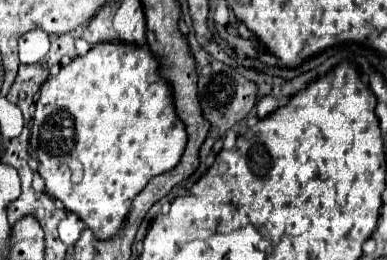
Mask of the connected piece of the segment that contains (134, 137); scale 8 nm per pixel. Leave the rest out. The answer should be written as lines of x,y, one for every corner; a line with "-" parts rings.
103,42
103,44
93,46
85,56
77,56
71,60
71,64
61,66
61,70
57,74
49,76
45,80
45,84
41,86
41,94
39,94
39,100
35,104
37,106
35,122
31,124
31,146
33,146
35,158
37,158
37,172
45,180
45,192
53,200
59,200
67,212
77,214
87,224
87,228
93,230
97,240
109,240
117,234
117,230
123,226
123,220
131,208
131,200
145,188
145,184
153,176
175,168
183,150
185,150
187,132
185,132
183,122
177,118
177,114
173,110
173,96
171,96
169,82
159,76
157,66
159,64
147,46
133,46
133,44
125,44
125,42

